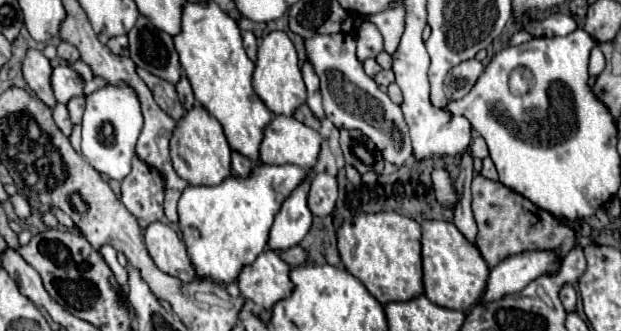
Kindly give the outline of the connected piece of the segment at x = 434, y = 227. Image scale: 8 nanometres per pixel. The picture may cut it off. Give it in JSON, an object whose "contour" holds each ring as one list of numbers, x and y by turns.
{"contour":[[425,220,421,224,421,264,423,264,423,288,425,296,443,308,467,312,475,306,483,294,489,268,473,244,467,244,463,234,451,222]]}

